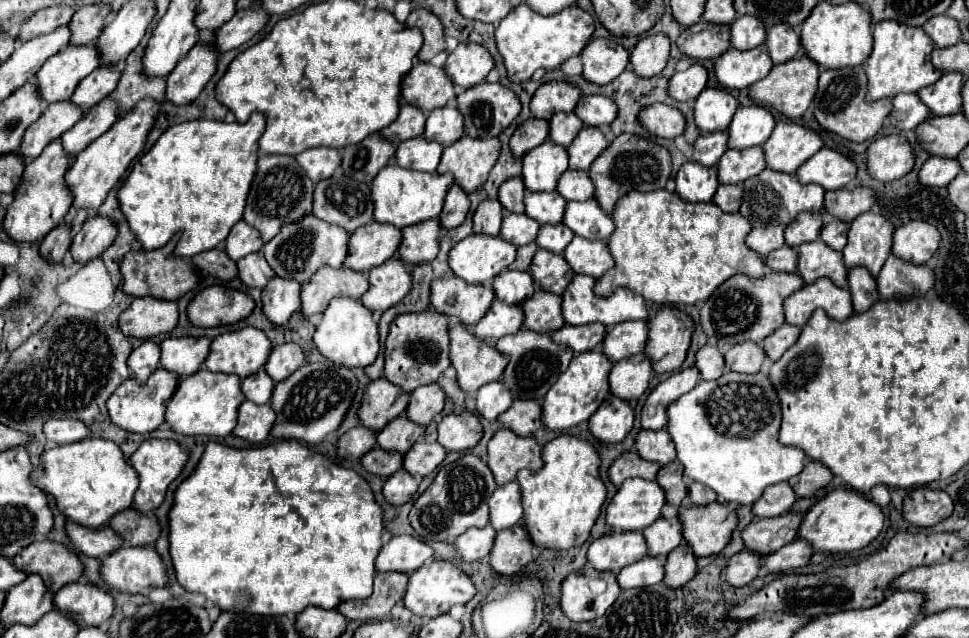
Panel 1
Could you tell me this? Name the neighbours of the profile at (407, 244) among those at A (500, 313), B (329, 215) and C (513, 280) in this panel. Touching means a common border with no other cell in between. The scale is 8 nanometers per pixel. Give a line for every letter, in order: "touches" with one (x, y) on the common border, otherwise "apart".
A: apart
B: apart
C: apart

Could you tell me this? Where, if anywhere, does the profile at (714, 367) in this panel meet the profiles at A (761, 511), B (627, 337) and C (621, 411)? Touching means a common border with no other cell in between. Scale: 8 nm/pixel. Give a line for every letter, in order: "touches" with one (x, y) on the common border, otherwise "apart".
A: apart
B: apart
C: apart

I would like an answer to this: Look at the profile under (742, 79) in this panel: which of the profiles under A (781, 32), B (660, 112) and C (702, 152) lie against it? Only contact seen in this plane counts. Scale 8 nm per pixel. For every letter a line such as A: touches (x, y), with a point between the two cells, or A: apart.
A: touches (768, 54)
B: apart
C: apart

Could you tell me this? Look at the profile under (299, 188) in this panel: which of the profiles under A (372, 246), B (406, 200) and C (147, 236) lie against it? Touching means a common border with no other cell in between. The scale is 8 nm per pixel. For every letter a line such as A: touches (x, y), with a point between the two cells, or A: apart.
A: apart
B: apart
C: touches (249, 187)

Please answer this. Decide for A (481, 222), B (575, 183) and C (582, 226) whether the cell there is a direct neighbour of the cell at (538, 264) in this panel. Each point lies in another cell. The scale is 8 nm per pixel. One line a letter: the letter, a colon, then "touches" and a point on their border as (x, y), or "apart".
A: apart
B: apart
C: apart

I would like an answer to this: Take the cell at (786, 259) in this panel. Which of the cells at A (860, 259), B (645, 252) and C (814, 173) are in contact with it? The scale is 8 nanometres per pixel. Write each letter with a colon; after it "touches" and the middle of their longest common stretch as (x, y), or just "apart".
A: apart
B: touches (765, 264)
C: apart

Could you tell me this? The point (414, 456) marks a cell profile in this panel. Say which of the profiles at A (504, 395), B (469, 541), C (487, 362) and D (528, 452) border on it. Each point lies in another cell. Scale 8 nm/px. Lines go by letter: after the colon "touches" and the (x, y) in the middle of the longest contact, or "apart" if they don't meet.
A: apart
B: apart
C: apart
D: apart

